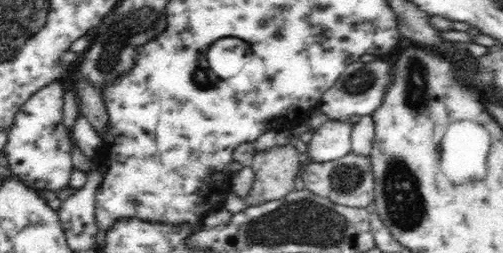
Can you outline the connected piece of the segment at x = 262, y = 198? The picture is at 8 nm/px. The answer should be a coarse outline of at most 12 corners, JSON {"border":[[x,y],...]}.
{"border":[[290,143],[258,150],[244,203],[256,206],[294,190],[303,166]]}

